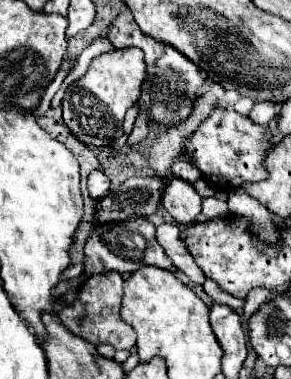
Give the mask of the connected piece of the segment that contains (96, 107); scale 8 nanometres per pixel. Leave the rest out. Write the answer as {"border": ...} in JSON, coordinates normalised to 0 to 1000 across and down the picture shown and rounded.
{"border":[[[467,124],[385,129],[316,156],[296,198],[234,224],[213,261],[213,309],[241,351],[289,383],[357,388],[419,361],[419,319],[433,293],[474,266],[481,224],[502,203],[495,140]]]}

